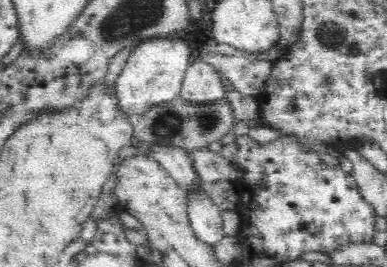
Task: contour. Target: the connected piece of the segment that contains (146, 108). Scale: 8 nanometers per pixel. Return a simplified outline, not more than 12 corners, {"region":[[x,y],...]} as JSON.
{"region":[[183,36],[141,42],[118,75],[129,121],[181,96]]}

